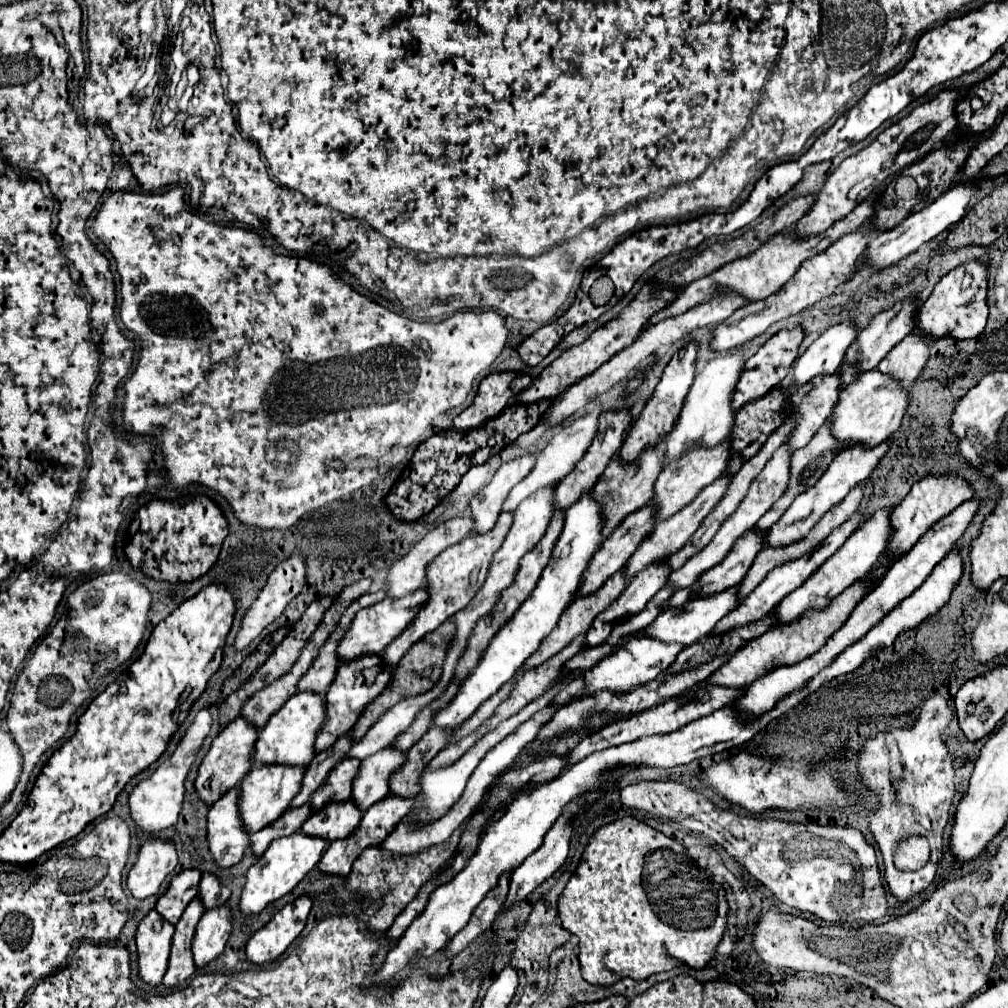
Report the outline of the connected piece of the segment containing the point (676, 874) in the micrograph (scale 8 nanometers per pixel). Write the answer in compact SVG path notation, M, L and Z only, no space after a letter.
M622 817L622 819L616 819L608 825L602 825L588 841L584 853L582 853L582 859L576 867L576 871L572 873L568 885L564 887L562 895L558 897L558 917L562 921L562 927L568 929L570 933L574 933L580 943L580 967L582 967L582 977L592 983L592 985L610 985L610 983L616 983L618 979L622 977L632 977L636 981L642 981L642 979L648 979L650 975L654 973L662 973L662 971L668 971L674 967L674 963L686 963L694 969L702 969L710 957L714 955L716 951L716 945L718 941L722 939L722 935L726 933L726 911L728 911L728 903L726 903L726 897L724 895L718 895L718 883L714 883L710 879L710 875L706 873L706 869L700 869L696 865L696 861L692 857L688 857L686 849L672 841L670 837L666 837L664 833L648 827L646 823L634 819L634 817Z

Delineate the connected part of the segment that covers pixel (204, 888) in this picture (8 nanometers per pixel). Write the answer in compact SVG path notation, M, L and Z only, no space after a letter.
M204 873L202 875L202 881L200 881L200 891L198 891L198 899L202 901L202 905L206 909L216 909L216 907L222 907L230 897L230 889L228 887L222 887L220 881L210 875L210 873Z

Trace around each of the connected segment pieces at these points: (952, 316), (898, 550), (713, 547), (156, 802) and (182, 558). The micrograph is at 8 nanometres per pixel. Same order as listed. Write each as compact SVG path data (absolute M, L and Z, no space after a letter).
M968 261L940 279L932 295L916 311L914 323L916 331L926 331L930 339L940 339L944 335L954 339L970 339L978 337L984 331L986 319L986 263Z
M926 477L922 481L918 481L910 495L906 495L906 499L896 505L890 513L890 537L888 537L888 547L884 551L886 559L900 559L902 555L906 555L914 543L934 525L938 523L942 517L946 517L950 511L954 511L958 505L962 505L964 501L968 501L972 497L972 489L968 487L968 483L962 477Z
M784 445L772 455L772 459L766 463L764 471L762 471L762 473L754 479L754 483L750 485L750 491L746 493L746 499L742 499L742 503L738 505L738 511L734 511L734 515L730 515L730 519L726 519L726 523L722 523L722 527L718 529L718 533L714 535L714 539L712 539L702 551L698 551L696 555L692 555L692 557L686 561L684 567L680 567L680 569L676 569L676 571L670 573L666 585L672 585L672 587L676 587L676 589L690 587L692 583L696 583L696 579L698 579L704 571L712 569L714 565L718 565L718 563L728 555L728 551L732 549L732 545L736 543L736 539L738 539L744 531L748 531L750 527L754 527L754 523L756 523L756 521L772 507L772 503L786 491L790 455L792 455L792 451L790 451L788 447L784 447Z
M202 709L198 711L194 723L186 729L186 733L182 735L182 739L178 741L174 753L144 781L140 781L134 791L128 797L128 807L130 807L130 817L136 823L136 827L140 827L144 833L156 833L162 829L168 829L176 823L178 813L182 809L182 799L184 799L184 779L188 775L188 769L194 761L196 751L200 749L204 737L210 733L212 727L212 715Z
M198 495L198 497L178 499L178 501L186 501L186 503L178 505L178 503L172 503L172 501L152 501L146 507L142 507L138 511L140 529L132 535L130 543L124 549L126 559L130 561L130 565L134 569L142 571L148 577L168 581L168 583L178 583L178 581L188 583L188 581L194 581L194 579L202 577L214 565L214 561L220 553L220 545L222 545L224 537L228 535L228 523L226 523L222 511L208 497Z

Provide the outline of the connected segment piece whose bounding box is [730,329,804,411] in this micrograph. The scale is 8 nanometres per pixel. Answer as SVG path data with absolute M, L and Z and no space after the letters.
M784 329L780 333L776 333L774 337L770 337L760 349L756 355L752 355L746 365L744 365L744 371L736 383L736 389L732 393L732 409L738 411L742 405L754 401L754 399L760 399L764 397L768 391L772 391L786 375L788 375L788 369L792 365L792 361L796 359L796 351L798 351L798 345L802 341L802 329Z

